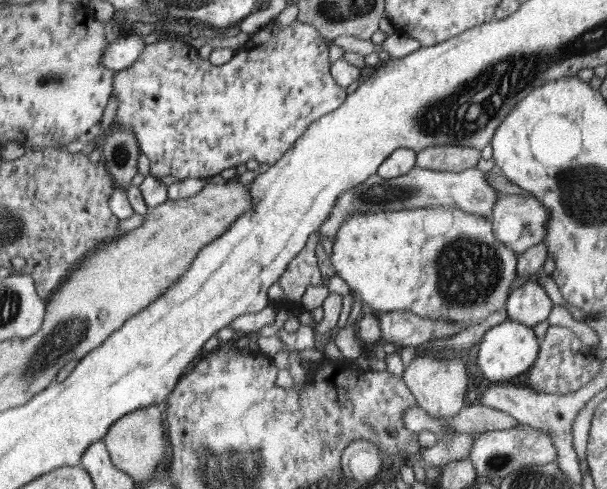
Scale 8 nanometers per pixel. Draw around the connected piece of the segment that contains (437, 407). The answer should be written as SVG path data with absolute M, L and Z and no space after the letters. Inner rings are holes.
M442 355L416 356L404 367L403 378L407 388L416 398L417 405L433 417L451 419L468 403L466 398L469 376L467 375L467 356L447 358Z

